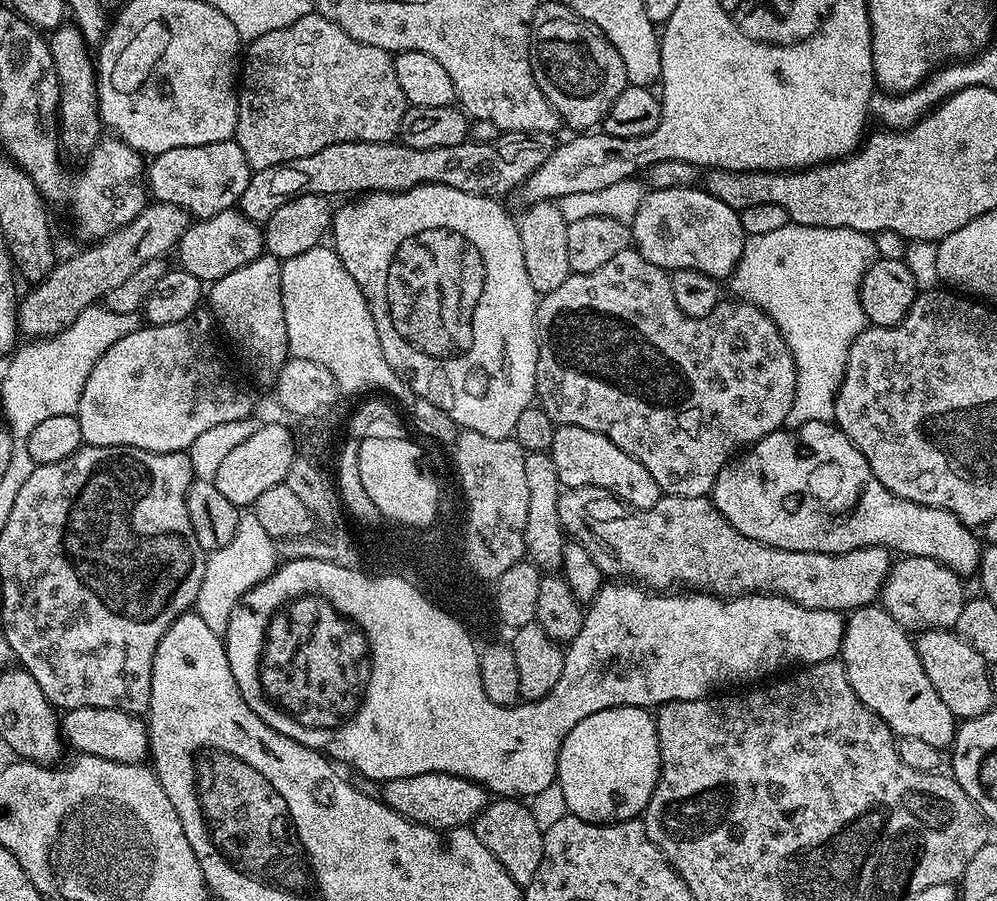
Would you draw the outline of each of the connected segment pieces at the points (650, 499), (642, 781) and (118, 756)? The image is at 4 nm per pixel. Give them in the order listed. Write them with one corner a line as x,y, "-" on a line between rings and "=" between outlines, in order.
569,424
559,425
550,455
554,470
558,470
558,478
565,489
601,488
635,508
653,508
660,501
662,493
658,482
650,478
650,470
646,470
642,462
630,458
630,454
618,450
610,438
594,430
582,430
582,426
=
618,706
590,714
566,734
558,754
556,778
571,815
592,824
635,820
656,789
660,777
660,743
656,717
649,709
=
78,706
63,713
60,721
63,739
73,753
97,756
110,762
143,764
149,759
148,726
139,715
122,710
110,710
98,706

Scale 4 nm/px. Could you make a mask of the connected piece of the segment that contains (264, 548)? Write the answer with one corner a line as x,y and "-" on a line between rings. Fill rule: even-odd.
255,514
241,515
234,538
218,550
207,553
202,574
202,586
198,590
194,610
210,626
210,630
224,633
230,622
230,614
236,609
240,597
245,596
258,582
262,582
278,567
277,541
272,539

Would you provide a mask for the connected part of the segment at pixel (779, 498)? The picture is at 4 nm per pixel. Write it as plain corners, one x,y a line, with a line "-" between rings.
811,420
791,430
771,432
747,450
728,461
714,482
710,499
716,509
728,519
730,526
746,538
769,544
782,550
842,554
859,548
878,546
896,554
934,558
954,570
961,578
975,573
980,566
981,541
969,525
962,523
952,512
922,506
906,498
898,498
870,470
870,462
846,438
835,423

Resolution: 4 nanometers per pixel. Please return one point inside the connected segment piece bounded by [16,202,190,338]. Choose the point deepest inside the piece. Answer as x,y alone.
73,285

